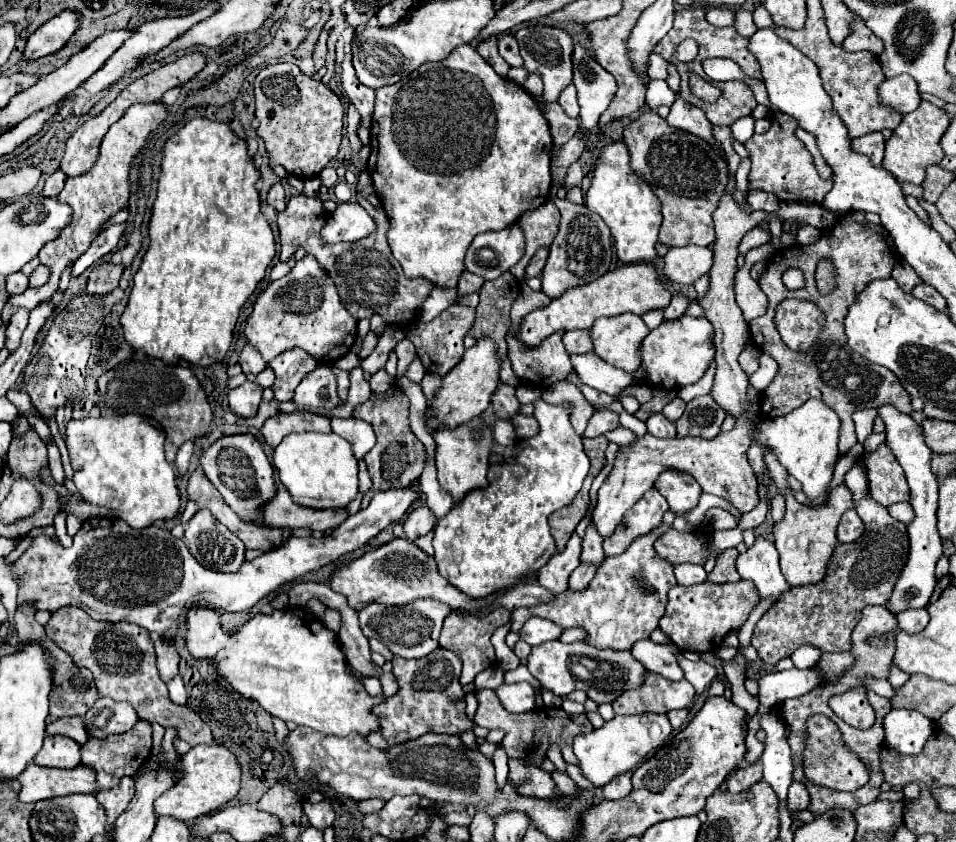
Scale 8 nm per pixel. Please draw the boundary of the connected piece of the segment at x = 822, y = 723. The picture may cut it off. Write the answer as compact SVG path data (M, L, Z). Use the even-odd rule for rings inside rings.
M822 714L810 716L806 720L804 744L806 744L806 748L802 754L802 766L804 766L804 774L810 782L828 786L832 790L858 790L860 786L864 786L868 782L868 766L856 756L856 752L846 748L840 730L836 728L836 724L830 718L826 718Z

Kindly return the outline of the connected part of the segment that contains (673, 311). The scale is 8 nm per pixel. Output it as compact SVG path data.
M676 294L674 298L672 298L672 302L670 302L670 306L664 310L664 316L668 318L668 320L674 320L674 318L680 318L684 312L686 312L686 308L688 308L688 298L686 296L682 296L682 294Z

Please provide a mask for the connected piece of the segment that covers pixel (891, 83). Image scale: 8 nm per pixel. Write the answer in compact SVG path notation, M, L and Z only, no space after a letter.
M894 76L886 78L880 86L880 98L884 104L892 106L900 114L912 112L920 104L920 92L912 76Z

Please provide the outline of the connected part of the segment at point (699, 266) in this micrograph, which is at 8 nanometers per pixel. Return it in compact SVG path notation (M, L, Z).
M700 246L670 248L664 256L664 274L678 284L694 284L712 266L712 250Z

